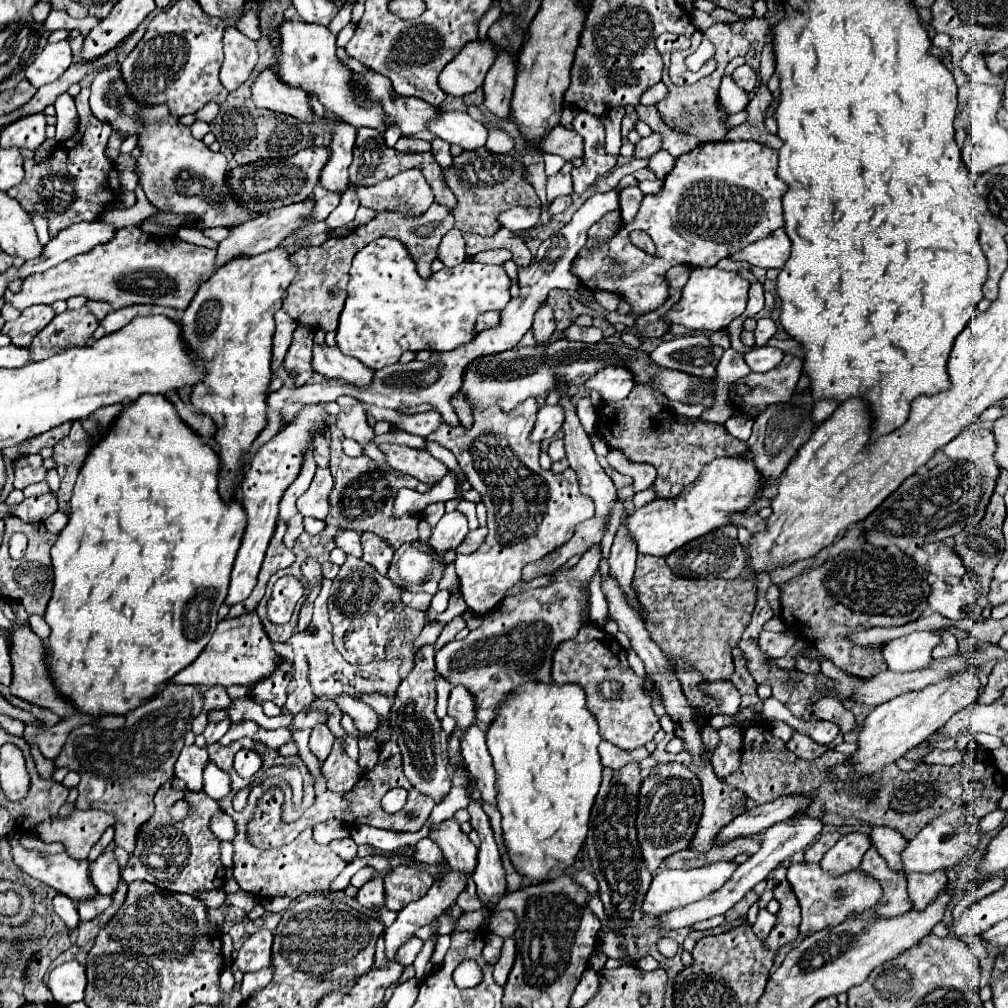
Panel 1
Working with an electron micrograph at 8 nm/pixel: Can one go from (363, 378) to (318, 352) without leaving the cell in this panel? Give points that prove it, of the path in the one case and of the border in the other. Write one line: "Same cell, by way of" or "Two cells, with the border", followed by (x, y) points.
Same cell, by way of (319, 361)

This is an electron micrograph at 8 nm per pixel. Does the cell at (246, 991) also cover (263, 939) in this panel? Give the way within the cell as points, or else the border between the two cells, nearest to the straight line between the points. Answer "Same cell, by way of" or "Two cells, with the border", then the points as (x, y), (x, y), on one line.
Two cells, with the border (244, 973), (258, 972), (259, 970), (271, 967)

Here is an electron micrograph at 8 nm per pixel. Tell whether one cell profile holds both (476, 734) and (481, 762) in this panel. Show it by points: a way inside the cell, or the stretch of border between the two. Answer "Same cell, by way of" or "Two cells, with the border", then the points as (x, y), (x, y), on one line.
Same cell, by way of (483, 761)

